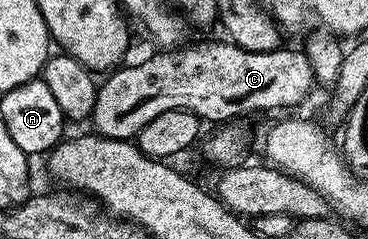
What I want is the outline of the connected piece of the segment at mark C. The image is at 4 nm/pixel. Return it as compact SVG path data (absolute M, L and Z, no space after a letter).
M208 40L205 44L189 43L171 50L156 50L149 60L144 60L141 64L132 64L129 68L117 67L107 77L109 80L105 84L103 81L96 89L96 101L90 117L90 124L96 127L93 128L95 135L105 136L113 142L128 142L140 133L146 122L158 118L158 114L166 114L166 110L186 110L199 116L204 122L232 122L240 118L236 116L244 116L247 112L292 108L311 94L314 77L307 54L303 50L296 49L295 52L292 48L281 46L269 52L251 52L220 40Z

